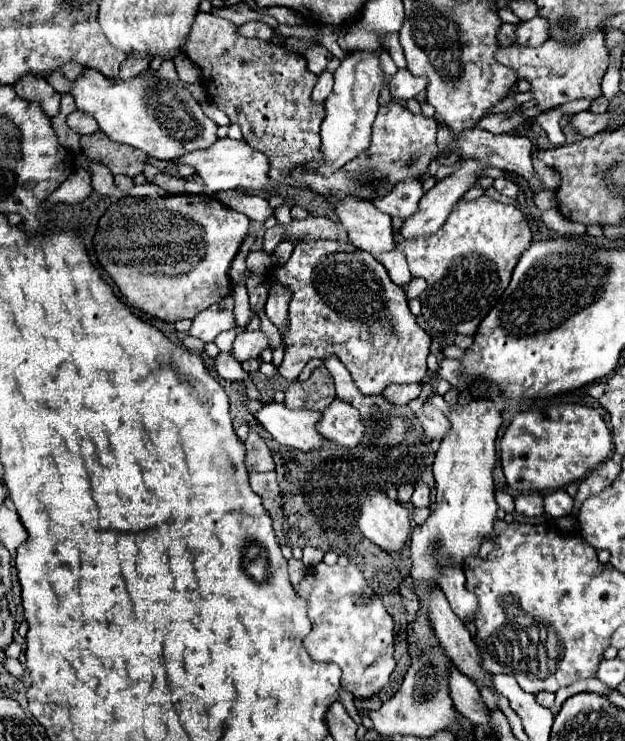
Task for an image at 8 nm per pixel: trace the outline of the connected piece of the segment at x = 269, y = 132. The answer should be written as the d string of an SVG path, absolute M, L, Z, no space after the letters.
M247 2L227 8L215 8L213 12L217 16L205 12L197 14L191 32L187 36L187 42L183 46L183 52L201 68L201 86L207 90L211 102L219 110L223 110L233 124L241 126L243 140L247 140L251 148L269 156L271 180L285 180L291 174L291 170L295 166L301 166L303 162L323 162L319 130L325 118L325 104L311 100L311 90L317 82L317 76L309 72L305 58L297 52L287 50L281 44L241 36L237 26L261 20L261 12L253 10Z

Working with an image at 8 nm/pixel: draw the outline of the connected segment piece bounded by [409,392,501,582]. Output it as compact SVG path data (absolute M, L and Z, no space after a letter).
M435 392L430 393L427 401L447 416L451 428L447 438L441 440L433 462L433 474L437 482L435 510L425 524L413 530L409 552L413 560L411 576L419 582L437 582L439 562L443 558L455 558L459 564L463 564L465 556L477 554L483 538L493 538L493 522L499 506L493 494L495 488L491 470L495 466L495 438L501 426L501 412L489 398L471 400L459 410L450 408L443 396Z

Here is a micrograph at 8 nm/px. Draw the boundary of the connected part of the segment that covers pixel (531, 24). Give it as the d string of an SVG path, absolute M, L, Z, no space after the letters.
M535 16L533 20L521 22L517 28L517 44L541 46L549 38L547 34L547 18Z

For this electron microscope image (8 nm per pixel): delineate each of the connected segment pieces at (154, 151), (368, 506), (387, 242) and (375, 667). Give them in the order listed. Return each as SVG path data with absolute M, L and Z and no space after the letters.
M85 68L83 76L71 88L77 108L91 114L99 128L119 144L129 144L149 158L175 162L193 150L207 150L217 142L217 124L209 120L193 96L177 84L157 80L155 76L137 76L125 82L109 84L103 74Z
M385 492L371 494L359 514L359 530L387 552L401 552L409 536L409 510Z
M345 198L335 206L335 212L349 232L349 242L373 256L397 250L391 228L391 216L379 212L371 202Z
M321 562L305 574L297 594L307 602L307 616L313 624L311 632L303 640L303 646L309 652L309 656L319 662L335 662L341 668L341 686L349 690L357 700L365 700L377 694L387 684L391 672L395 670L395 658L393 658L395 624L389 612L385 610L381 598L365 582L361 570L355 564L327 566L325 562Z

